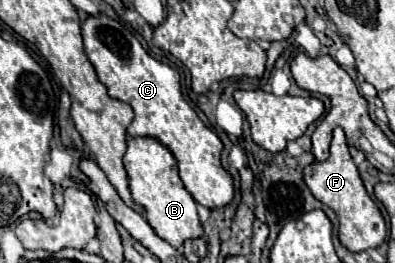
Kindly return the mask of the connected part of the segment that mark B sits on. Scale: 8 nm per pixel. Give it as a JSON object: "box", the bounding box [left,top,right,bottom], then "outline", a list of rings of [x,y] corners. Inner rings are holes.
{"box":[123,137,203,247],"outline":[[[129,137],[123,163],[129,175],[131,195],[139,205],[145,207],[145,219],[161,239],[165,239],[173,247],[181,247],[187,239],[203,237],[197,203],[179,179],[175,157],[171,155],[171,151],[167,151],[167,147],[163,147],[163,143],[159,143],[159,139]]]}

